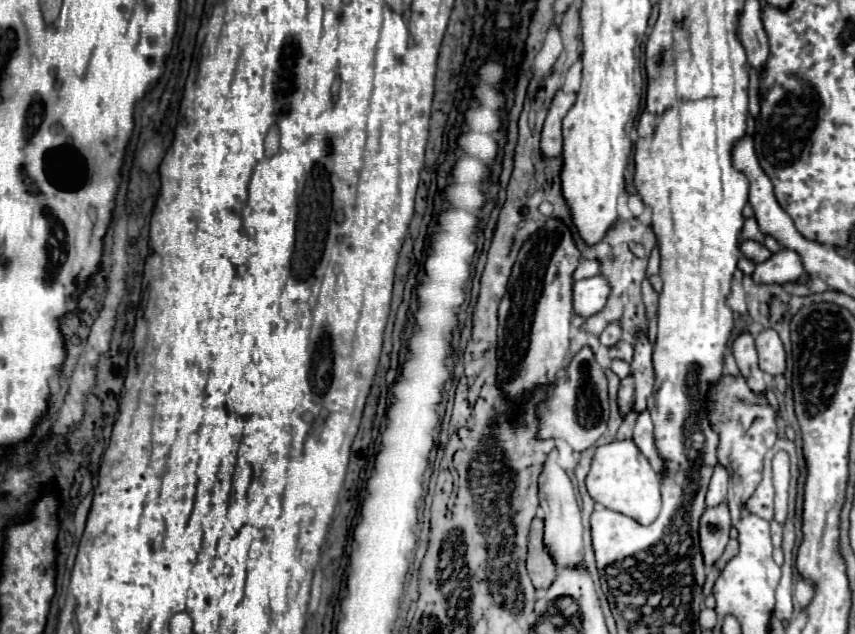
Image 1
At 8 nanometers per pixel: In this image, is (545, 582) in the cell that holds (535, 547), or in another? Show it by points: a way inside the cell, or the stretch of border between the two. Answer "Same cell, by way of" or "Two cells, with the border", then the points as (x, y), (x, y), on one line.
Same cell, by way of (540, 565)

